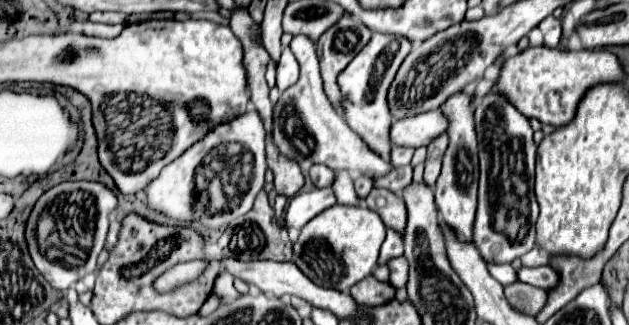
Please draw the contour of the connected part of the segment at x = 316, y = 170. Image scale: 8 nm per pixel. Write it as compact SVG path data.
M316 163L310 167L310 179L314 181L316 187L330 187L334 181L334 171L328 169L326 165Z

